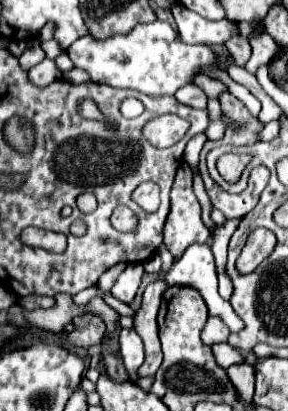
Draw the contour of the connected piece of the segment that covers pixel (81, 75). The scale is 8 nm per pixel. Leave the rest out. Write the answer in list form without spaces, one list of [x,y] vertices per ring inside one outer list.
[[[73,68],[71,71],[64,72],[63,78],[73,84],[81,84],[91,81],[88,73],[78,68]]]

